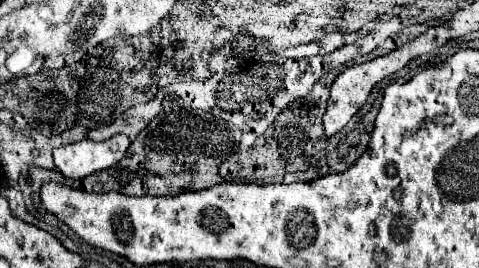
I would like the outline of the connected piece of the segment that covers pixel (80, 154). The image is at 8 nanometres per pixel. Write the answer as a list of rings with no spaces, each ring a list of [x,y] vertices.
[[[114,135],[102,143],[84,139],[58,147],[54,165],[66,179],[84,179],[90,173],[114,167],[124,157],[128,145],[130,139],[126,135]]]

